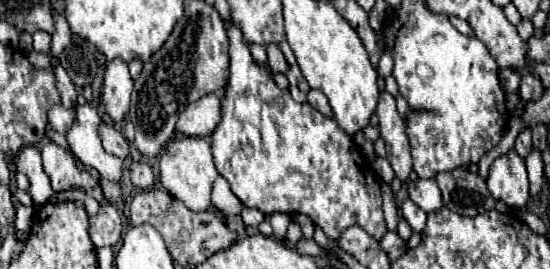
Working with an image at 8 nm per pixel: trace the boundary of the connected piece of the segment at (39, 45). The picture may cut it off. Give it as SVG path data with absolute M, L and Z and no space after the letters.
M34 32L34 50L36 52L50 52L50 34Z

